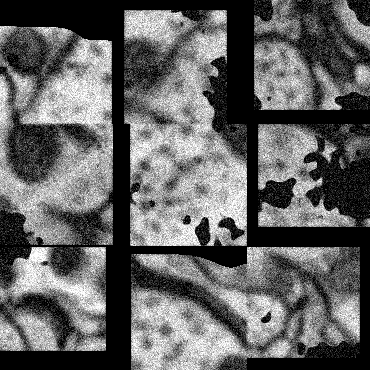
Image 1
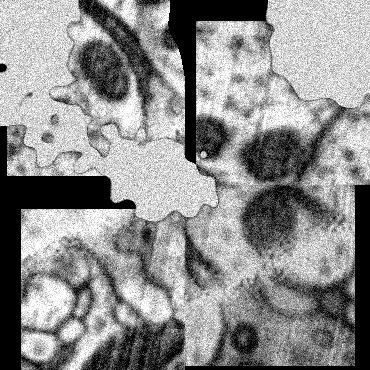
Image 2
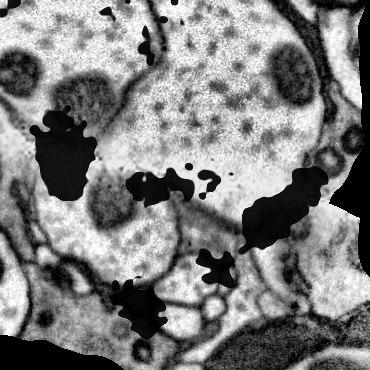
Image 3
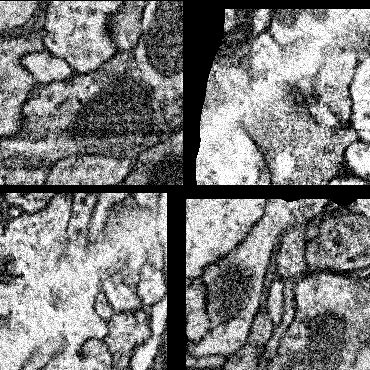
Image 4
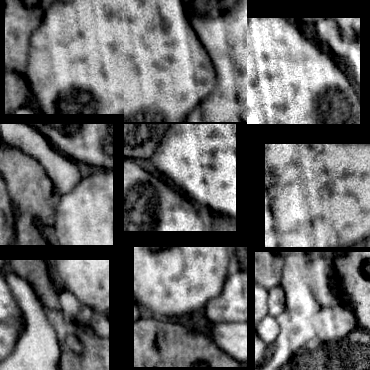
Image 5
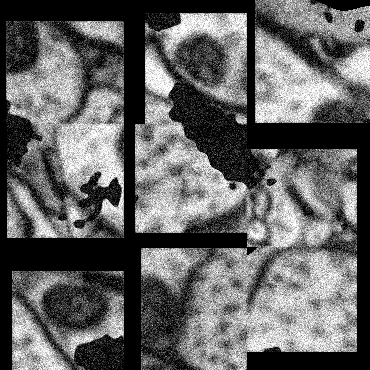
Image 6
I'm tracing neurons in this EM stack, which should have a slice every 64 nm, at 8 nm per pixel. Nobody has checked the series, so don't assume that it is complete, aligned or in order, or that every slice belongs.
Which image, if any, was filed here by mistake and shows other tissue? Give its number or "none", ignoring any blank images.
4

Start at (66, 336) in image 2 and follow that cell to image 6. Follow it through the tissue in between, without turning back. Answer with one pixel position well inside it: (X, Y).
(257, 231)

